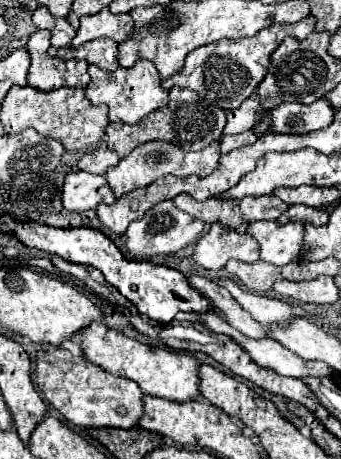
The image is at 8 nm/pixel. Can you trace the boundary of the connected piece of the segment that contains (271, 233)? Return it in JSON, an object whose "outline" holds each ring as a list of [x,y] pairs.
{"outline":[[[254,220],[248,224],[248,234],[252,234],[260,244],[260,260],[284,266],[300,254],[304,224],[278,224],[274,220]]]}

